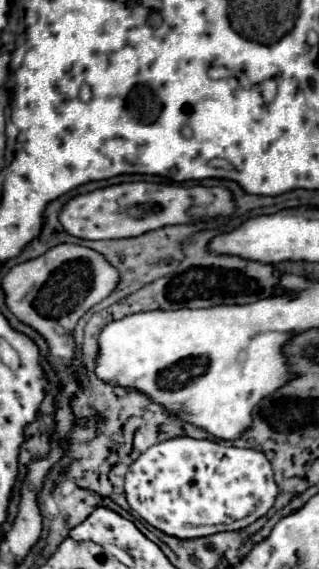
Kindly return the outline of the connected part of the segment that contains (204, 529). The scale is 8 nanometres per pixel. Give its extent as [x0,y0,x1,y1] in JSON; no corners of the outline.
[125,437,277,539]

